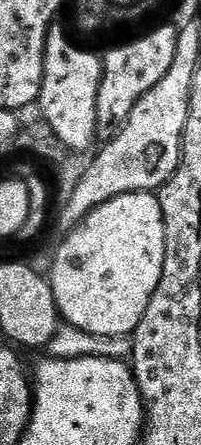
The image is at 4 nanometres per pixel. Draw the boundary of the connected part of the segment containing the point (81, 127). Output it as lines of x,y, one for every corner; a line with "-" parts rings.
59,25
52,26
47,32
47,44
43,54
43,84
37,107
43,110
42,122
51,126
53,133
57,133
68,152
87,151
91,146
96,146
95,106
102,76
102,58
75,43
70,43

